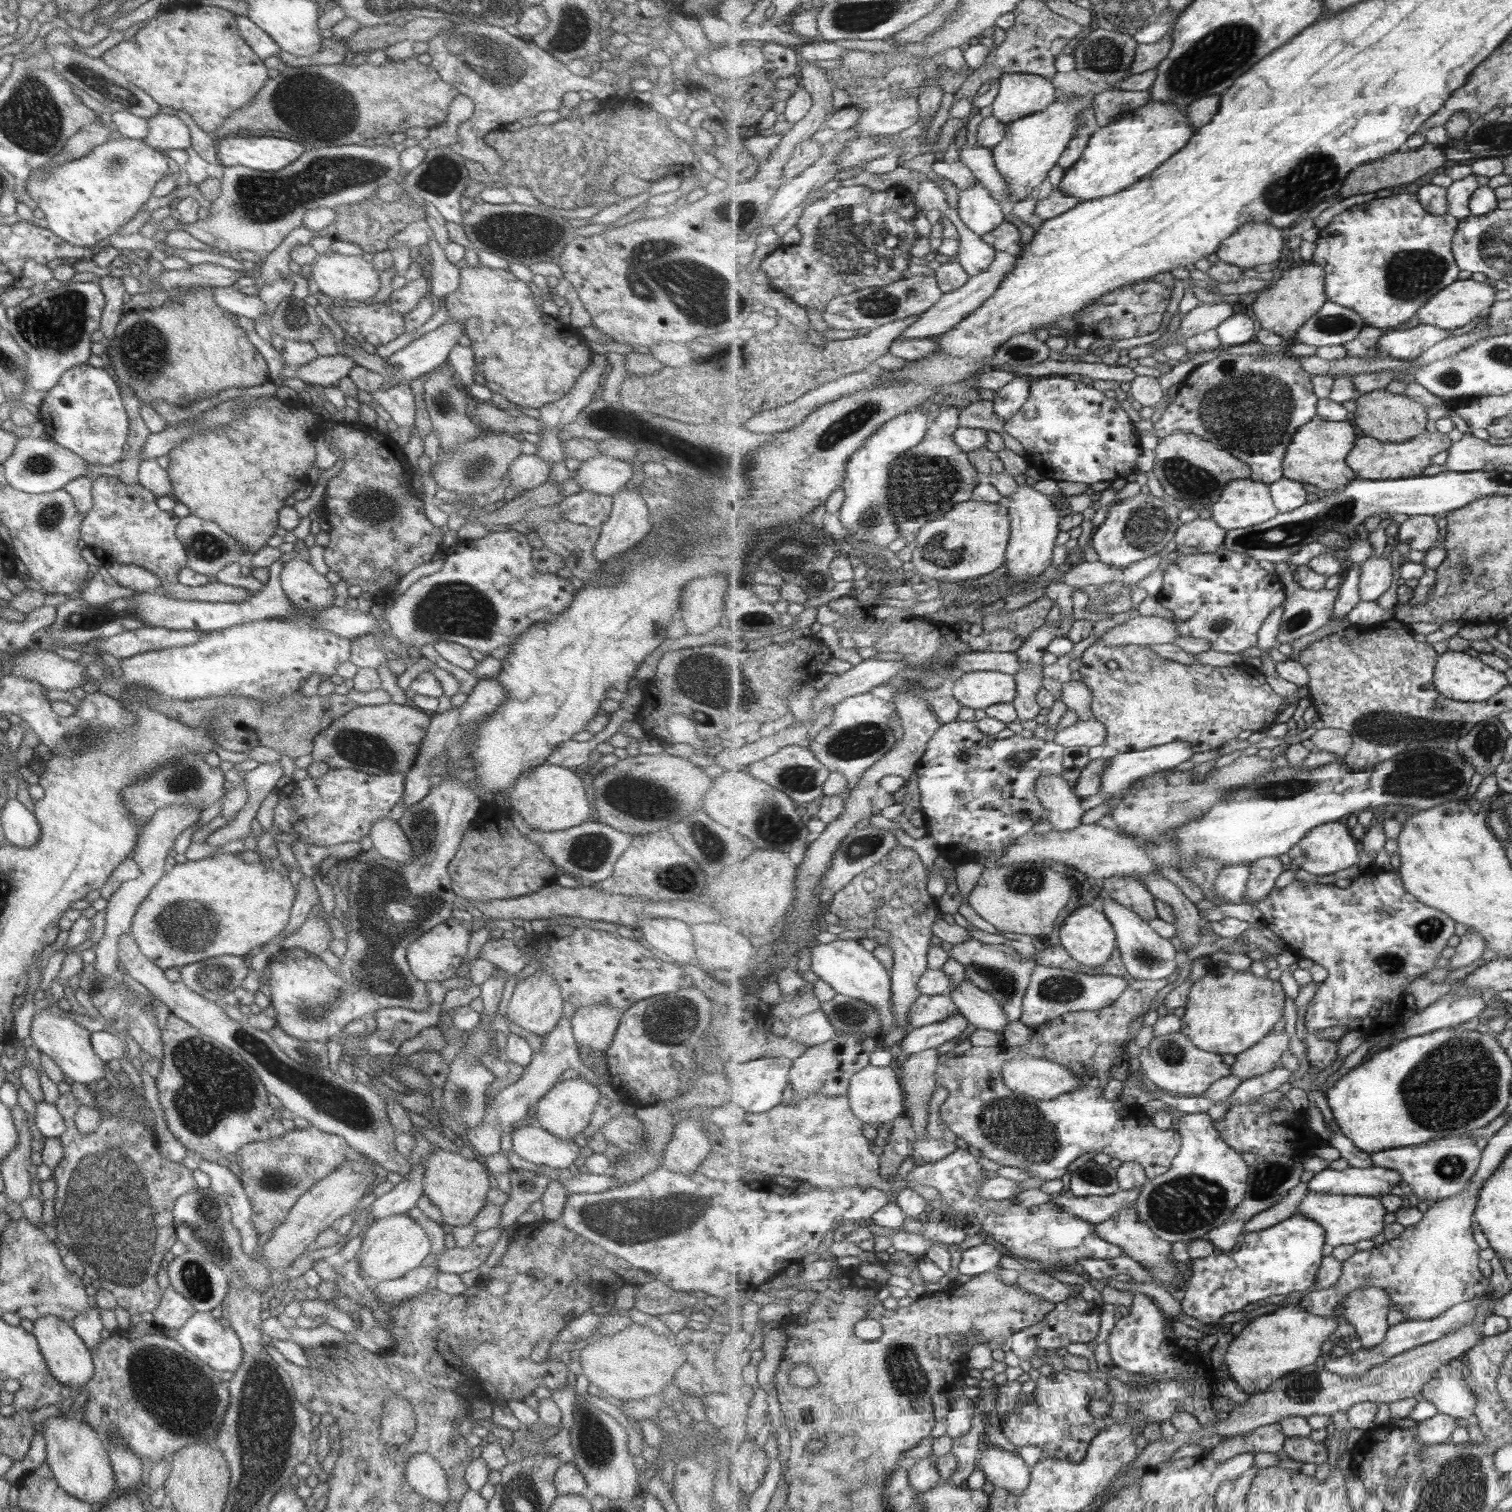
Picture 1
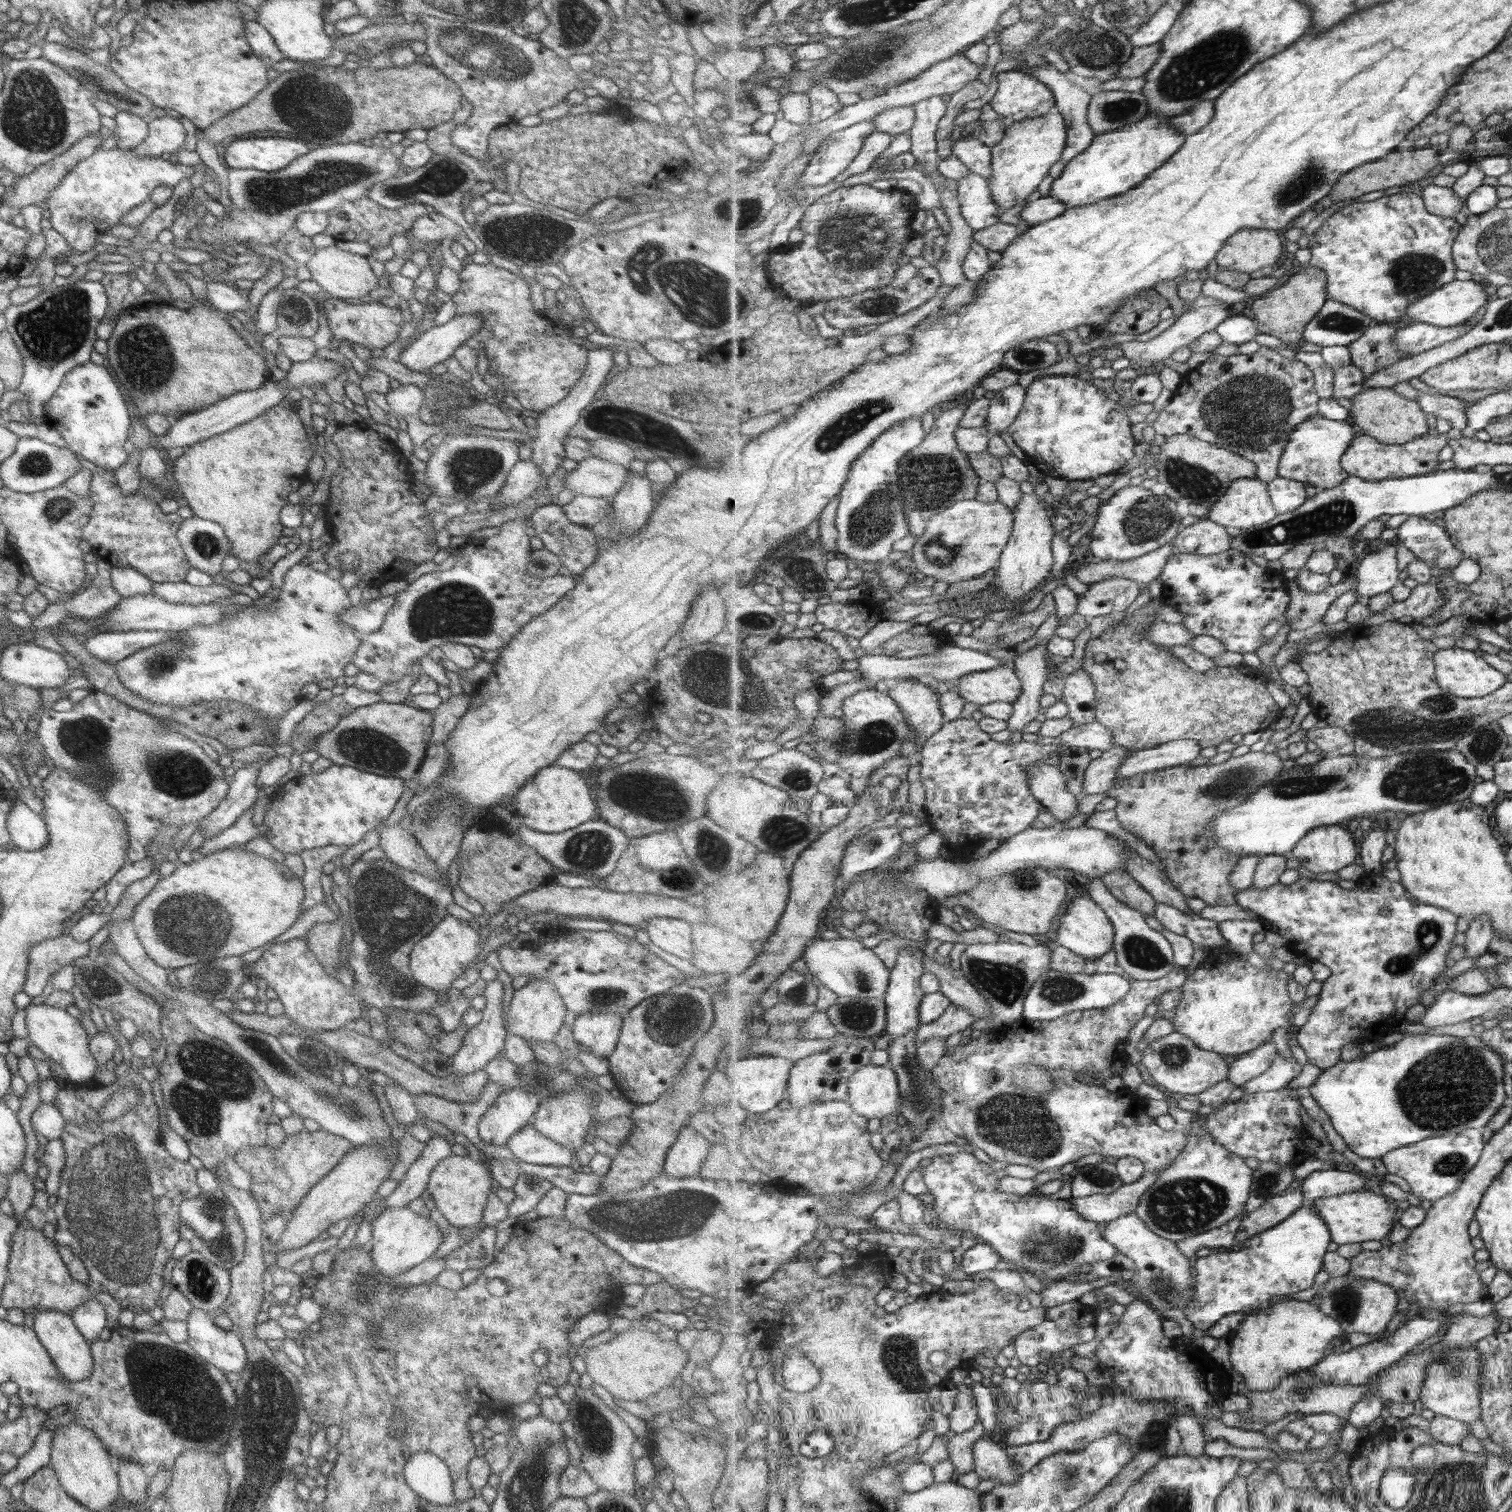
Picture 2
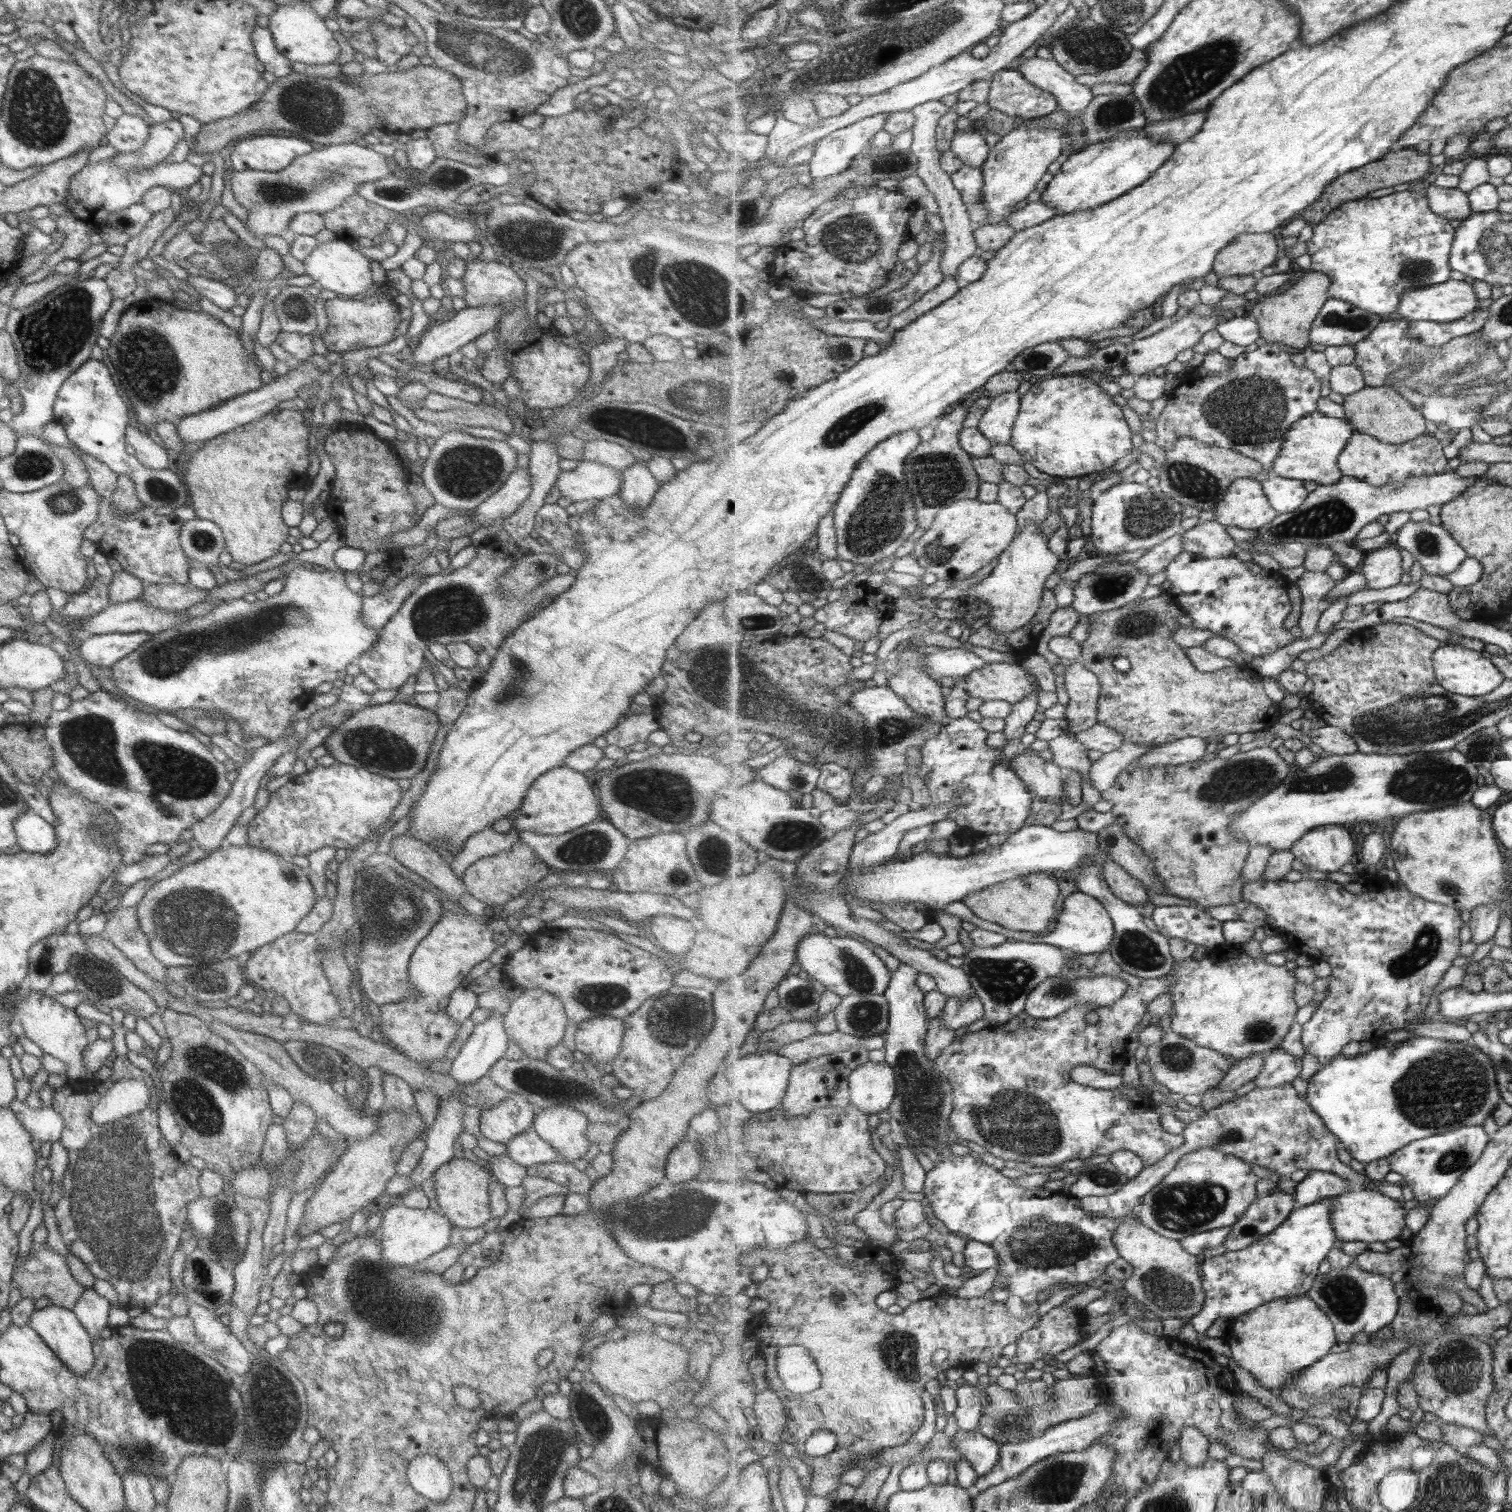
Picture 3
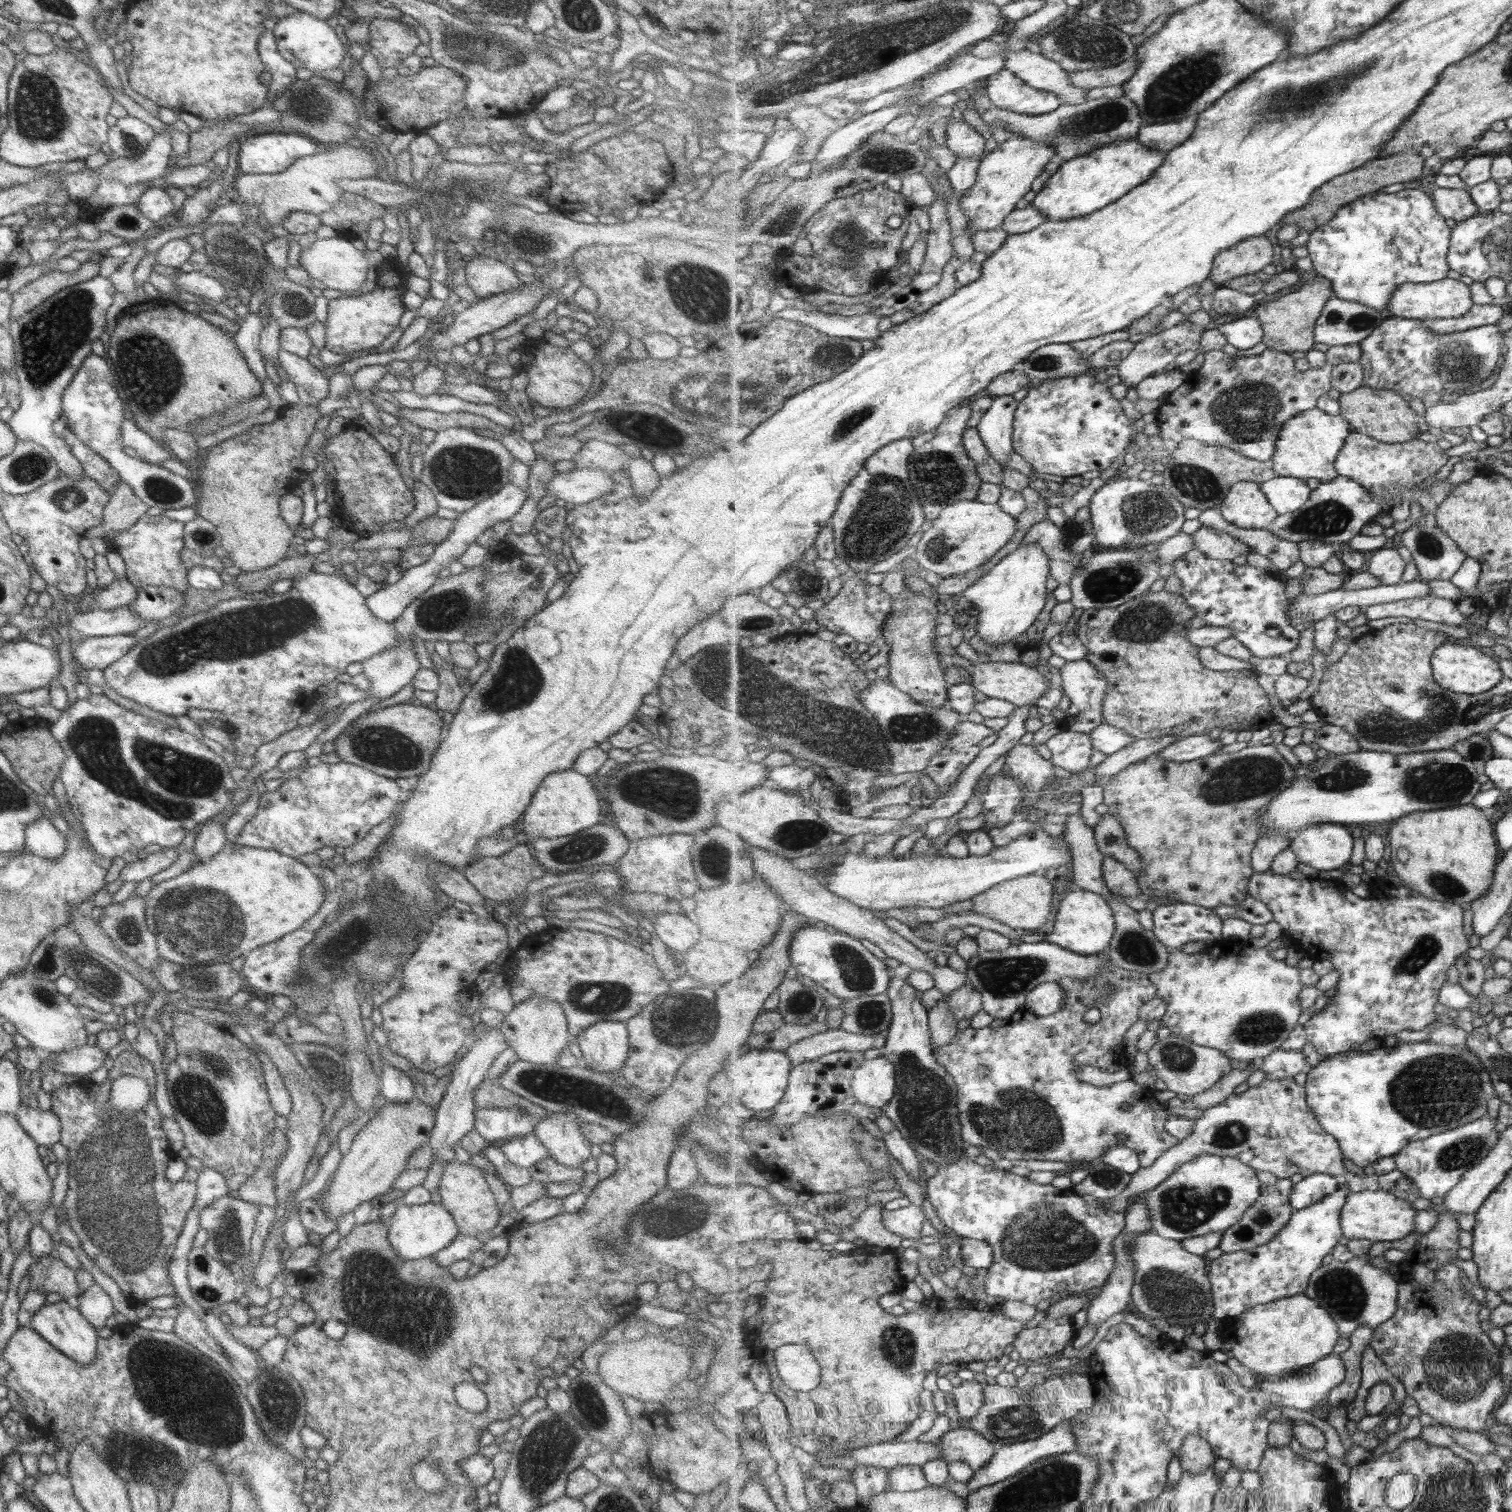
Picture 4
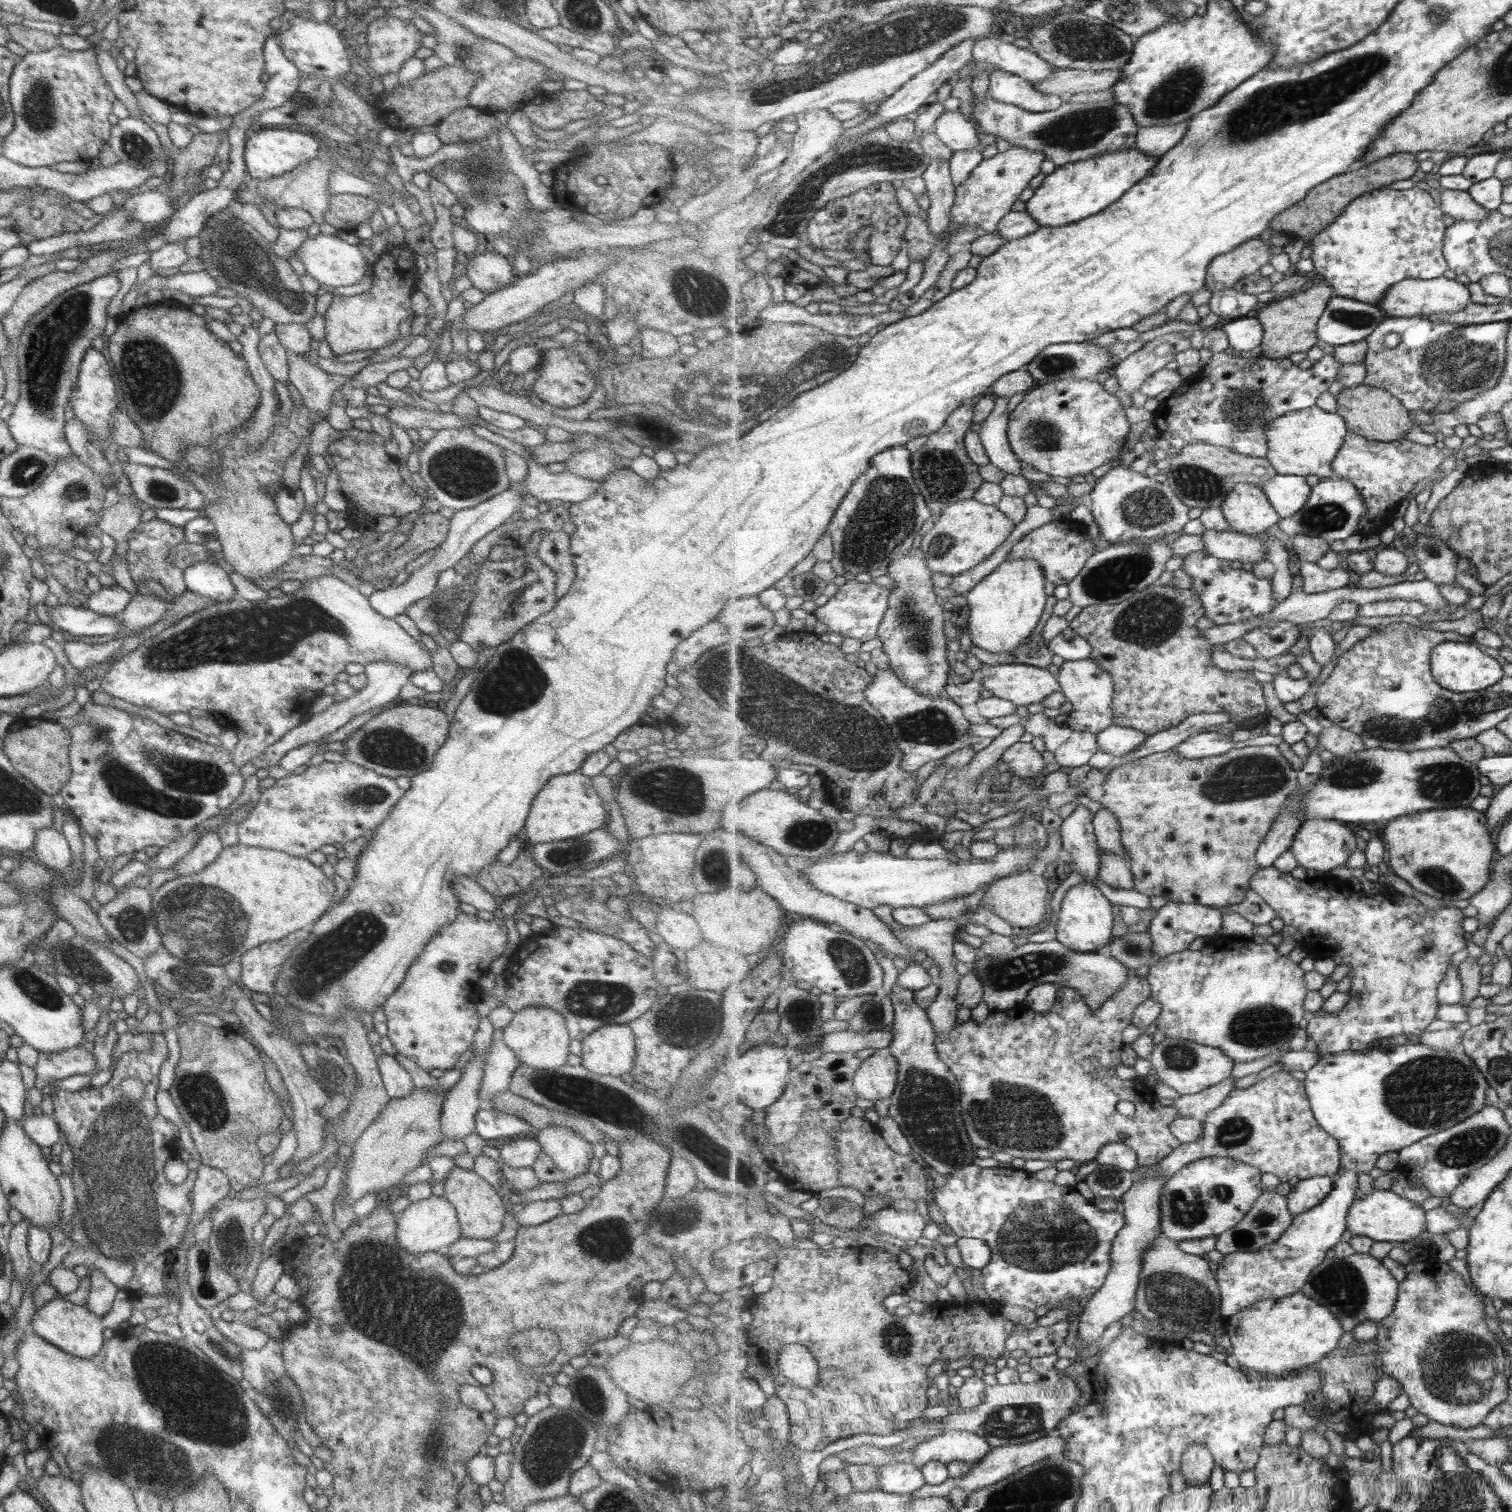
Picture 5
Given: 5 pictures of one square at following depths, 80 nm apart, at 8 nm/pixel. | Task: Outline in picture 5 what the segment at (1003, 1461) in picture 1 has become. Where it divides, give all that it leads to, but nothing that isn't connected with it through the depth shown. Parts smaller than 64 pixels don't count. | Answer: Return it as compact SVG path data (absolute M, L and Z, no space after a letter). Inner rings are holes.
M961 1430L943 1431L941 1435L923 1441L913 1448L913 1463L922 1469L928 1462L965 1461L971 1466L983 1461L992 1452L993 1446L985 1438L973 1432Z

